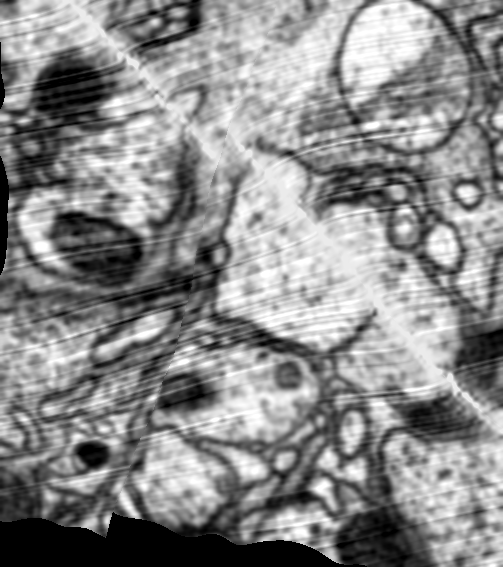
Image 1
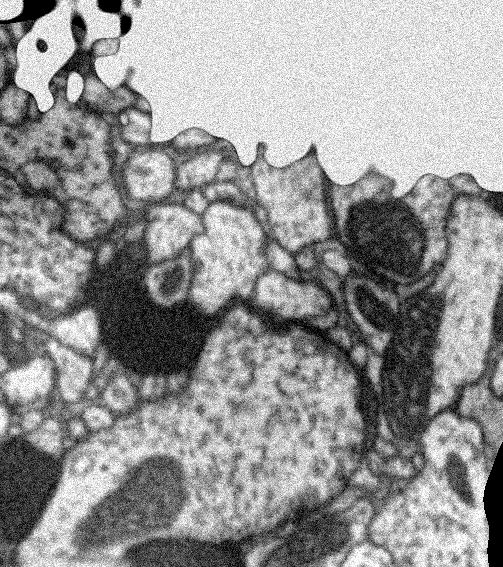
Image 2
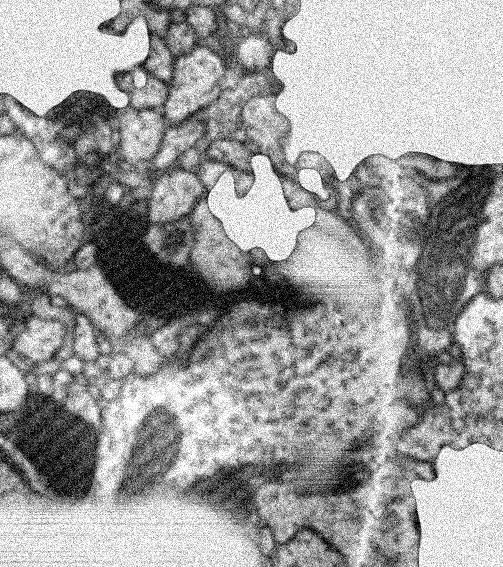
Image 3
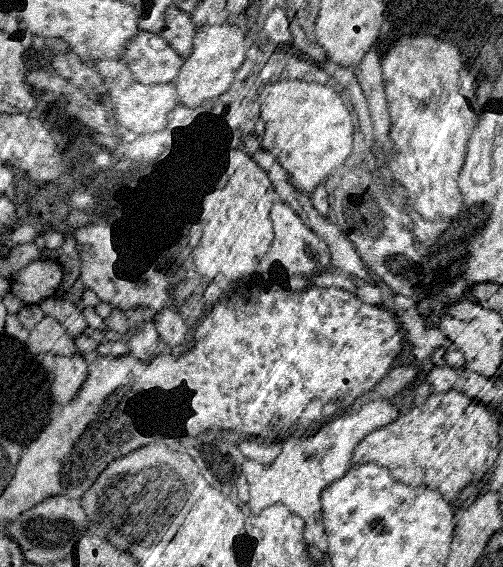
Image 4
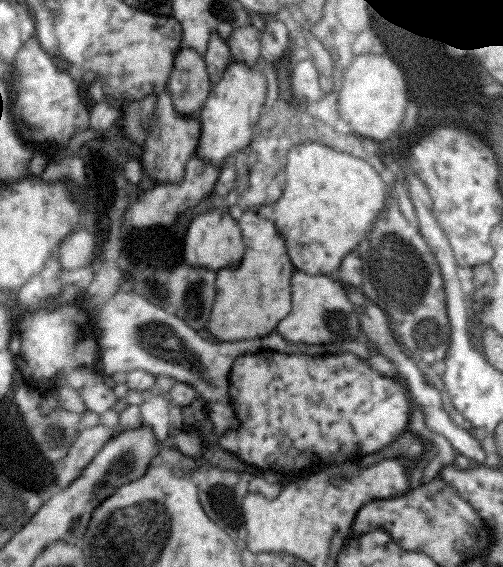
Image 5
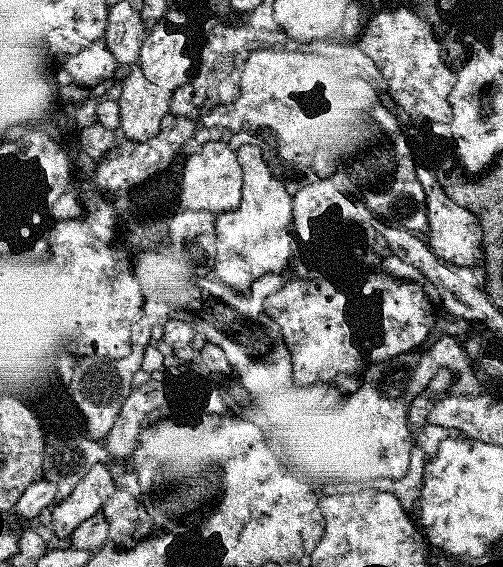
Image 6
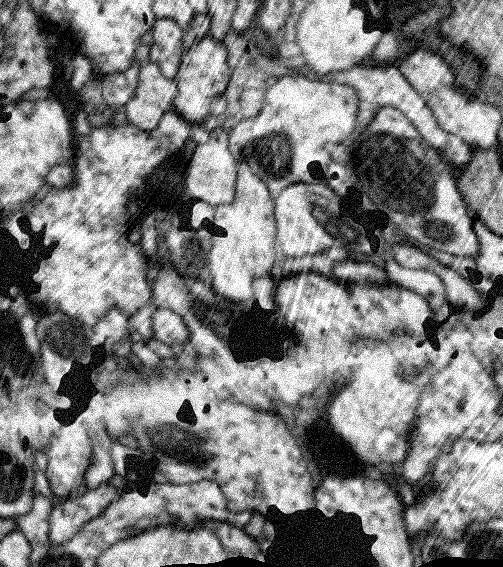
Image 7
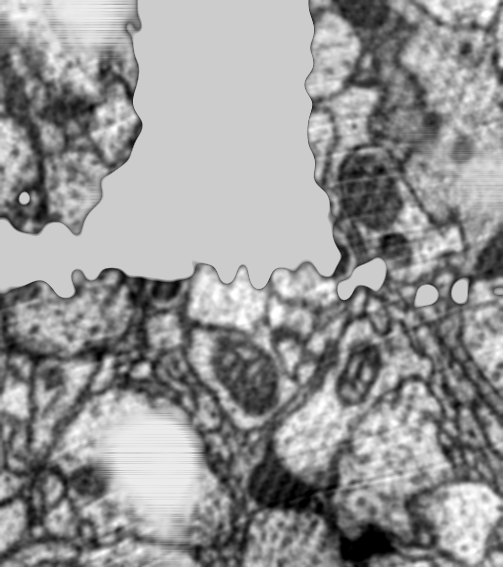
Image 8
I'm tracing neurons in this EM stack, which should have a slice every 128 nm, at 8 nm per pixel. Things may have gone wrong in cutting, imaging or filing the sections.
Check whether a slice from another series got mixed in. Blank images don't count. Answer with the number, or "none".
1

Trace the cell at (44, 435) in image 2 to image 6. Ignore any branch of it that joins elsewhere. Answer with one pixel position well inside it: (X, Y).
(122, 442)

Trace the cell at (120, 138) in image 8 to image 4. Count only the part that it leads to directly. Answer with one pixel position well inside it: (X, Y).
(141, 105)

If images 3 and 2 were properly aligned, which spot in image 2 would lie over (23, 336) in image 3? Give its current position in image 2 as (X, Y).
(15, 375)

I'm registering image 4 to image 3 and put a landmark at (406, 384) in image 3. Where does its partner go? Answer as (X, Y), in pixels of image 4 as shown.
(383, 389)

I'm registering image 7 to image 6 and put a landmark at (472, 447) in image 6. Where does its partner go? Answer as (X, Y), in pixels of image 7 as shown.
(472, 442)

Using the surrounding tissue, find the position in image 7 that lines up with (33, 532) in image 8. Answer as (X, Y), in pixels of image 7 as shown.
(103, 470)

